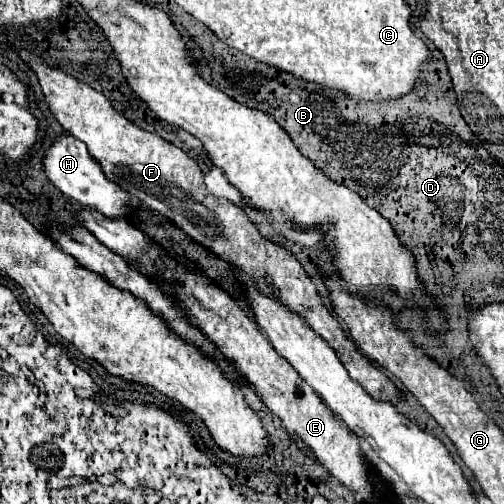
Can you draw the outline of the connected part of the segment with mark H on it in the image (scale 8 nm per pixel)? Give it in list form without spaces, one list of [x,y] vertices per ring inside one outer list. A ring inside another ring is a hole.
[[[62,134],[60,138],[56,138],[52,142],[52,146],[46,150],[46,154],[42,158],[42,170],[44,170],[46,178],[66,198],[72,198],[86,208],[94,208],[94,210],[102,212],[104,216],[128,216],[136,210],[136,204],[132,202],[130,194],[122,192],[122,188],[118,188],[114,182],[106,180],[106,176],[102,176],[102,168],[98,168],[98,164],[94,164],[94,160],[90,160],[86,144],[82,144],[80,140],[76,140],[70,134]]]

